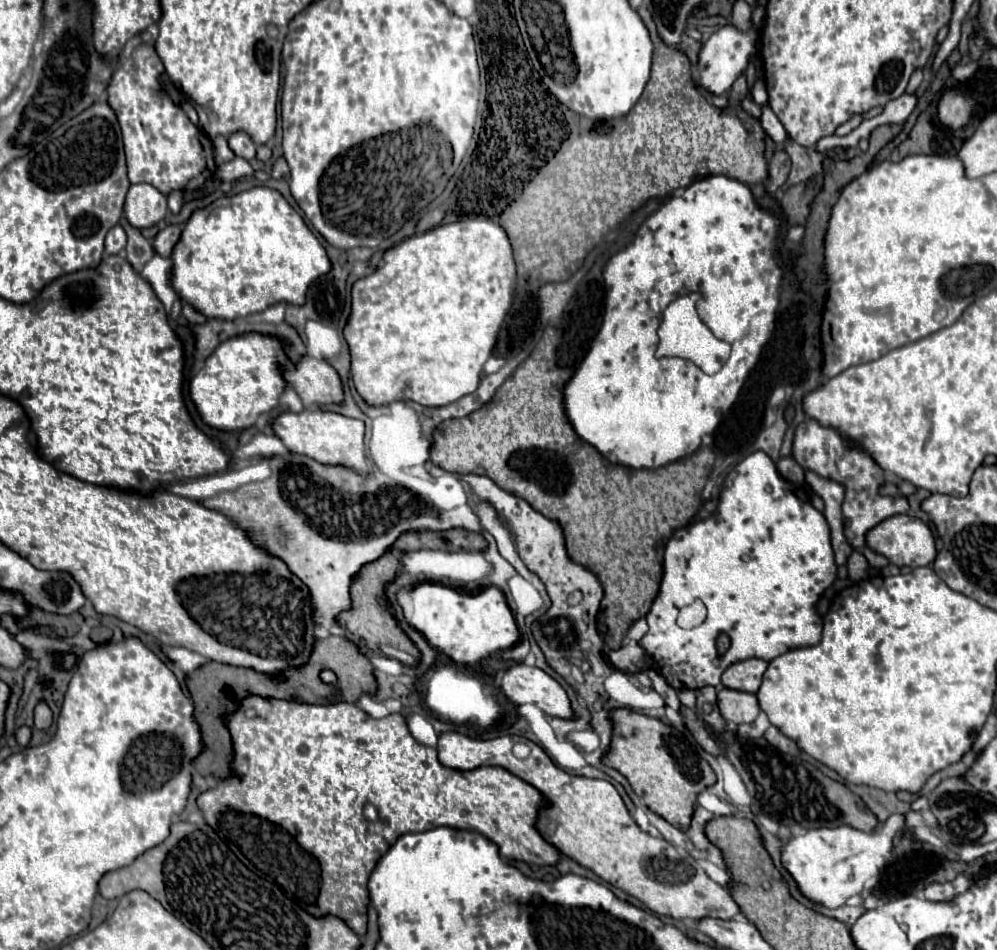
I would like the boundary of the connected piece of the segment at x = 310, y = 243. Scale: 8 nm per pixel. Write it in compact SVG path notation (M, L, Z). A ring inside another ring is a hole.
M257 186L235 196L223 196L189 218L181 240L173 250L171 280L181 300L189 302L207 318L233 320L263 312L279 302L301 306L307 296L307 286L327 274L327 270L331 270L331 260L327 258L323 244L307 228L305 220L289 206L281 192Z

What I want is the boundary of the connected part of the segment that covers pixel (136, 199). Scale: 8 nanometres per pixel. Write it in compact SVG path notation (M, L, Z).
M133 184L127 192L123 212L133 228L151 228L167 216L167 198L151 184Z

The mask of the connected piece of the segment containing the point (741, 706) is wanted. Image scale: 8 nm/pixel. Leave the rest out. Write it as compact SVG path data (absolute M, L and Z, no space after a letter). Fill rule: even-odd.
M721 688L717 692L717 706L721 710L721 716L735 724L743 724L743 722L751 724L761 712L755 694L731 690L731 688Z

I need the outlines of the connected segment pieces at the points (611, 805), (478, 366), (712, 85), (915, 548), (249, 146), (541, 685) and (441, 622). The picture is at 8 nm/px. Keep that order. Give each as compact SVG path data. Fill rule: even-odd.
M445 732L439 734L437 752L439 762L447 768L475 770L489 762L489 766L501 766L521 780L533 784L551 802L551 806L541 812L537 824L539 832L565 856L593 870L605 882L635 896L651 912L671 916L675 920L689 918L695 922L703 918L731 920L741 912L737 902L731 898L731 892L713 882L691 854L677 850L663 838L653 838L643 832L611 782L567 774L551 762L541 746L521 736L471 740L457 732ZM517 740L531 748L531 754L525 760L519 760L513 754L513 744Z
M467 218L453 224L441 224L429 232L415 234L407 240L403 240L399 246L385 252L385 264L377 268L371 276L365 276L353 284L351 290L351 318L345 326L345 340L351 350L351 376L355 382L357 392L363 396L363 400L369 406L381 406L395 400L413 400L423 406L447 406L467 394L473 394L479 388L479 382L483 378L483 366L493 354L495 342L499 340L499 330L505 322L505 316L509 314L509 308L515 298L517 288L517 272L515 272L515 260L513 260L513 248L509 242L507 232L489 218Z
M733 24L719 28L709 40L701 44L699 52L699 74L701 74L701 84L711 92L711 94L723 94L731 88L731 84L745 74L749 66L751 54L757 50L757 34L753 30L741 32Z
M897 514L887 520L883 520L879 526L869 530L867 534L867 546L879 554L883 554L891 564L895 566L929 566L937 558L937 548L935 548L935 538L931 528L921 522L919 518L913 518L909 514Z
M235 132L235 134L231 134L231 136L229 136L229 146L231 146L231 150L233 150L237 156L241 156L241 158L245 158L245 160L253 160L255 154L257 154L257 146L253 144L251 136L245 134L245 132Z
M537 666L513 668L505 672L501 688L505 696L517 706L535 704L549 716L557 716L563 720L577 720L577 714L563 686Z
M421 584L399 594L405 620L415 626L437 650L461 664L477 664L479 658L519 644L521 632L501 588L491 586L479 594L465 594L441 584Z

